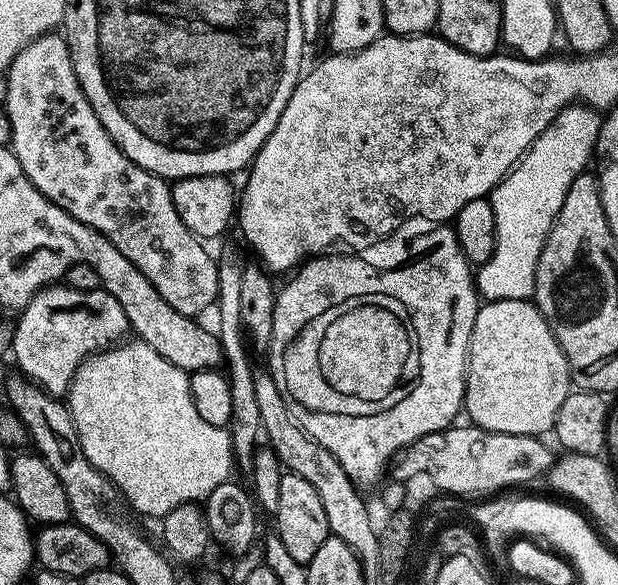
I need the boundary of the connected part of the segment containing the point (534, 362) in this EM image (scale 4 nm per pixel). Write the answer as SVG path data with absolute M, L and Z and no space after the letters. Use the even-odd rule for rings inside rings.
M507 298L506 300L498 300L497 302L485 301L483 305L477 309L474 328L472 329L472 339L468 345L468 383L464 389L463 405L466 414L472 417L469 418L471 425L481 426L481 428L489 430L490 432L544 436L547 430L549 433L549 431L555 427L558 408L562 408L566 396L573 393L573 390L572 369L568 367L568 361L566 360L562 348L558 344L558 340L554 336L554 332L550 328L548 321L542 316L542 312L537 308L535 301L522 298Z

